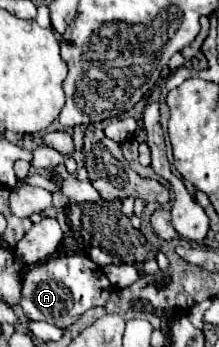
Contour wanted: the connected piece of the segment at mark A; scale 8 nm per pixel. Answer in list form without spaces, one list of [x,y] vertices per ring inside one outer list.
[[[86,255],[50,257],[30,267],[30,271],[24,275],[20,307],[24,309],[24,315],[28,319],[48,321],[60,329],[66,329],[84,311],[106,305],[112,291],[114,291],[112,283],[90,257]]]

